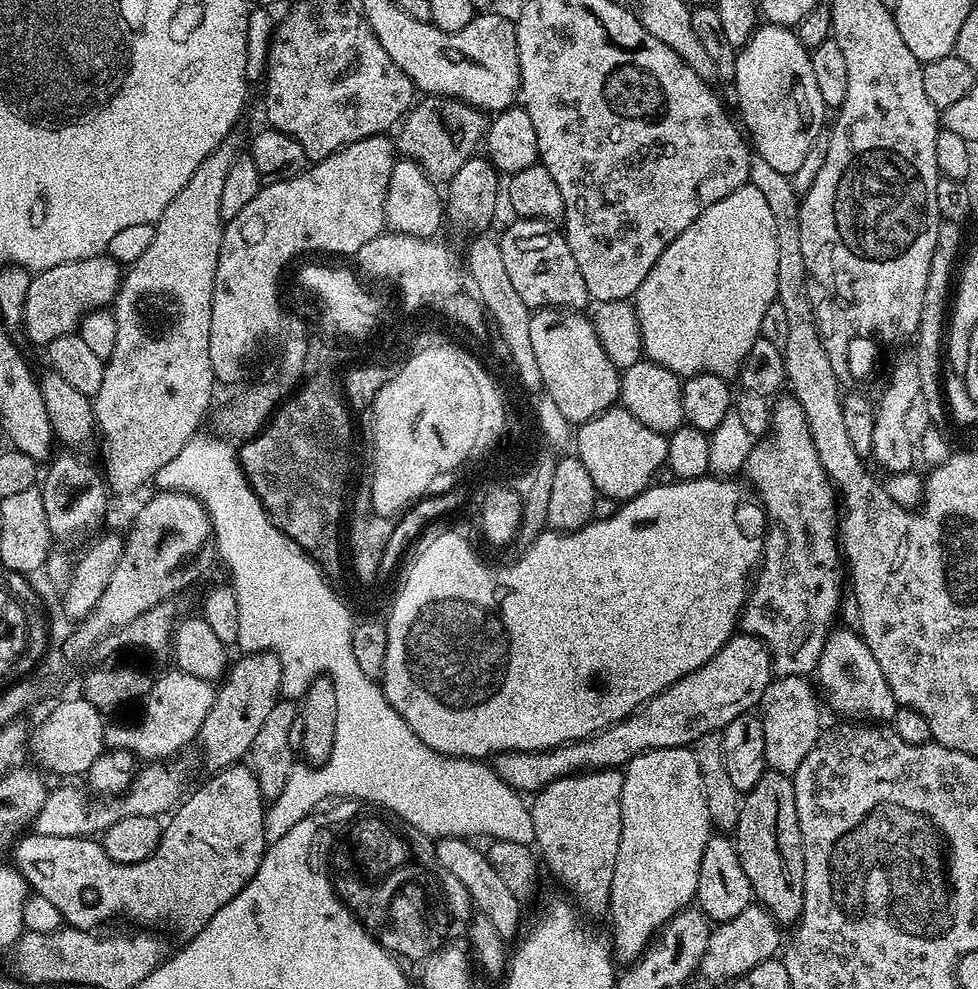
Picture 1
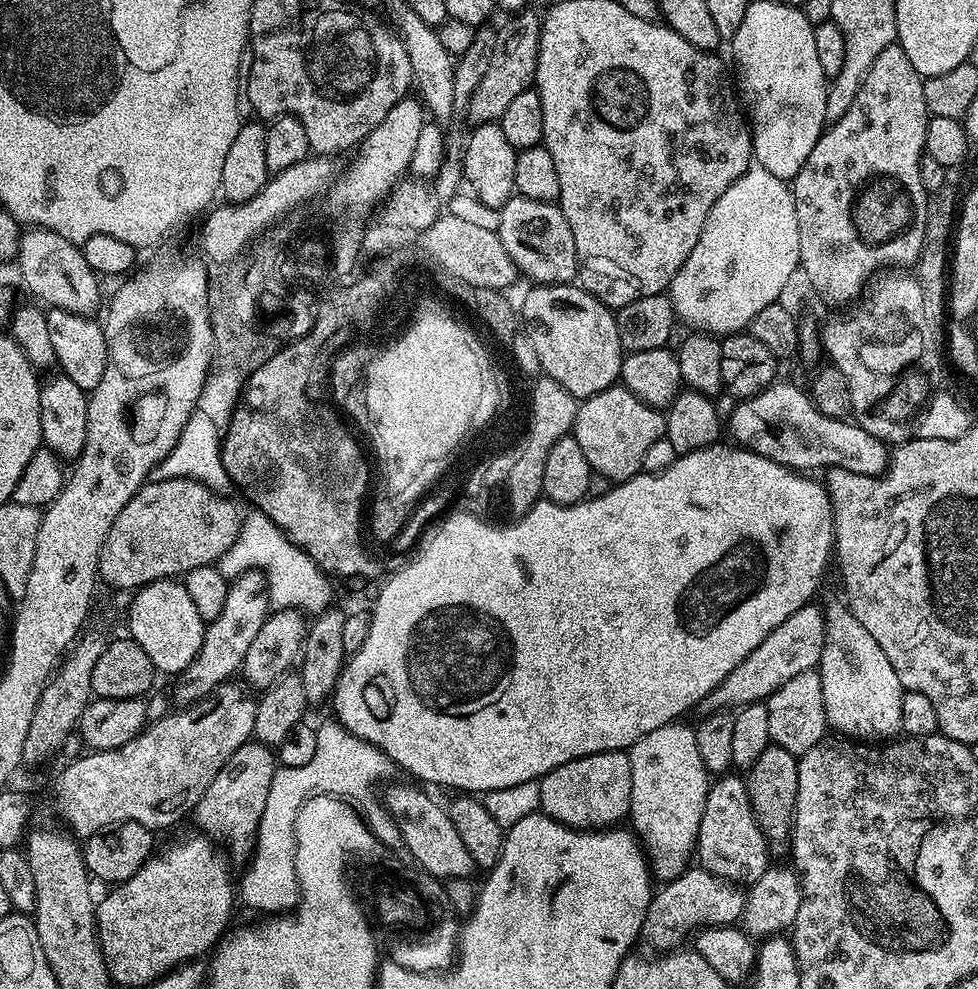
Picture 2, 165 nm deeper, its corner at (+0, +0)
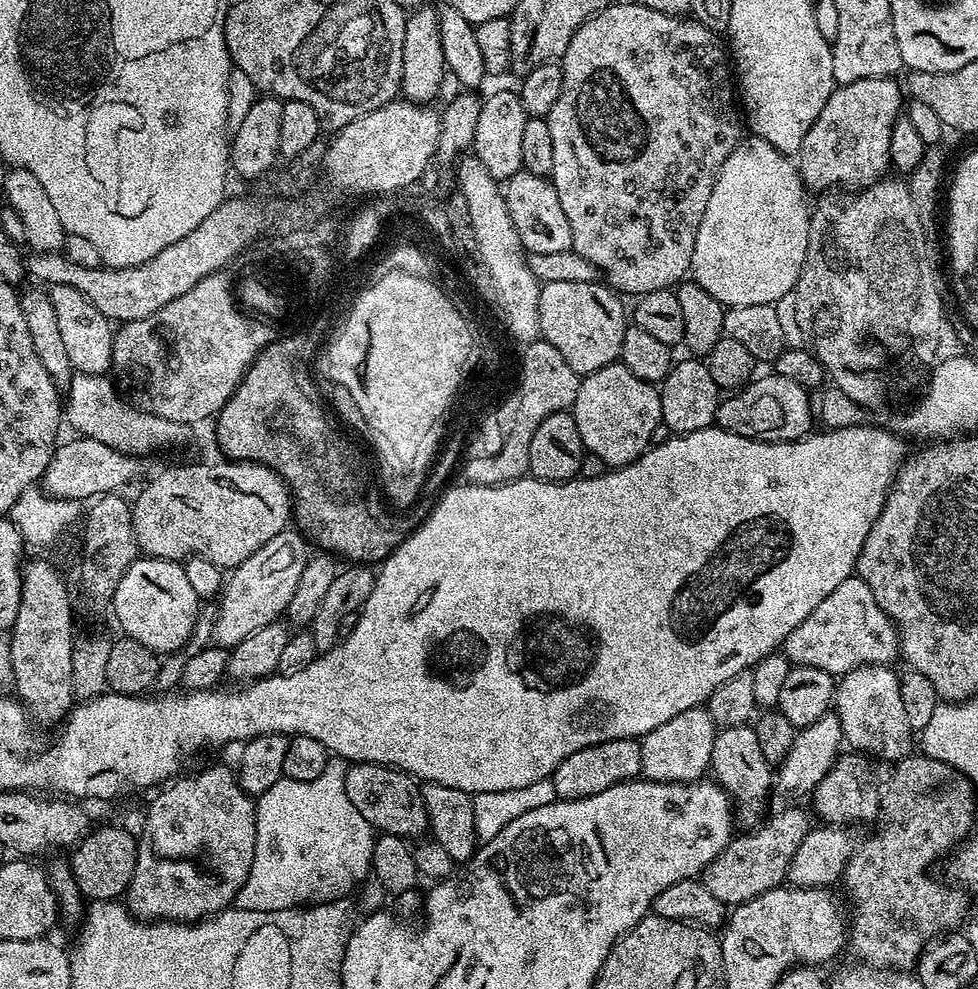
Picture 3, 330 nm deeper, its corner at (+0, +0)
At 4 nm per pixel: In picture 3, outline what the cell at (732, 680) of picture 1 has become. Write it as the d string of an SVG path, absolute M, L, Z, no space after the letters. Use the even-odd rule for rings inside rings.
M853 574L810 610L806 622L790 630L782 645L782 655L788 659L789 665L814 666L841 678L856 668L891 665L891 660L900 656L900 635L882 606L874 602L874 590L870 590L860 576Z

